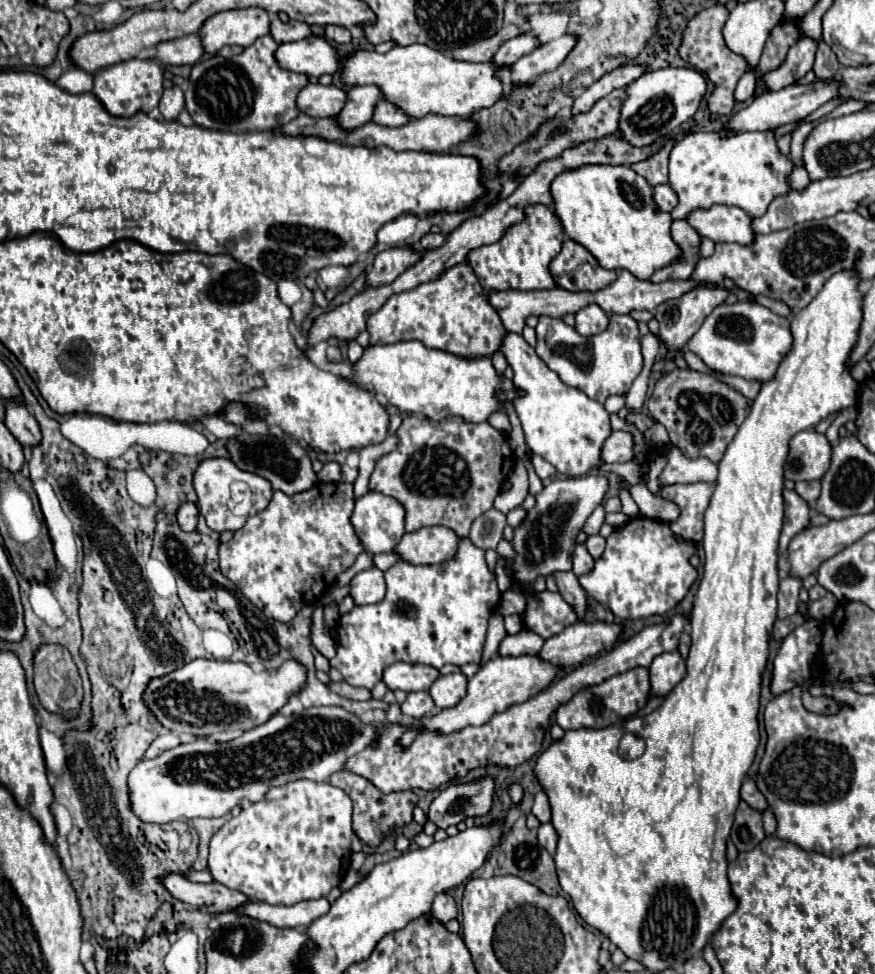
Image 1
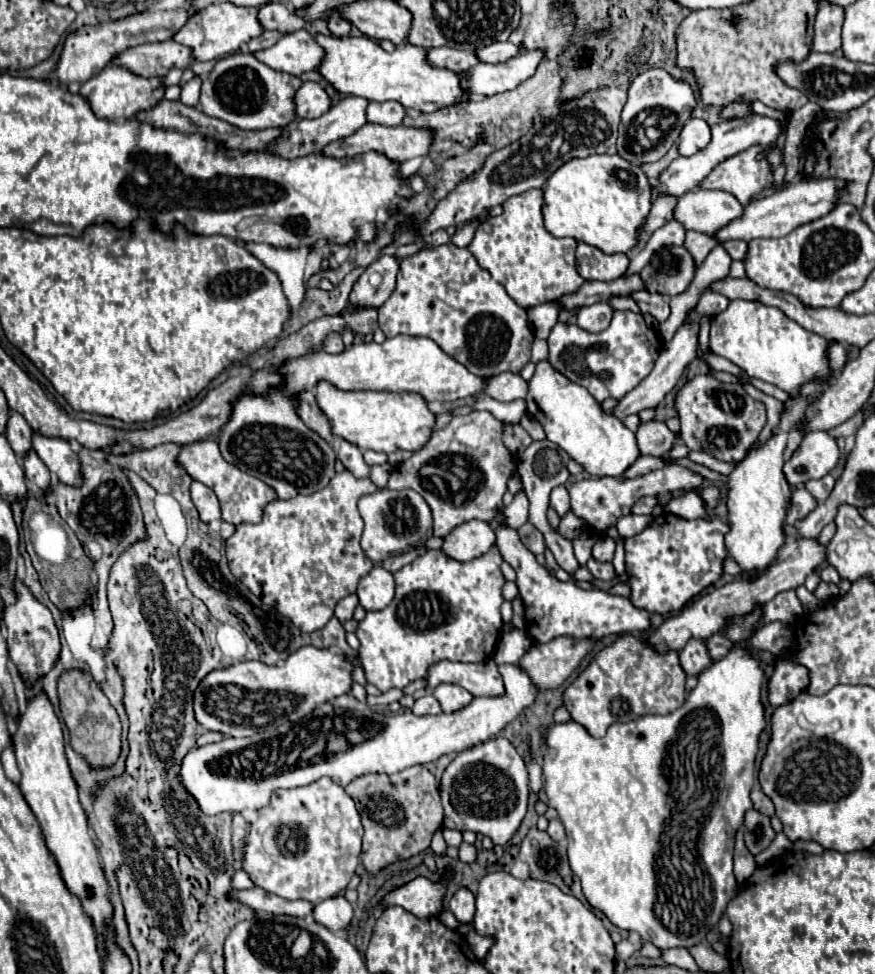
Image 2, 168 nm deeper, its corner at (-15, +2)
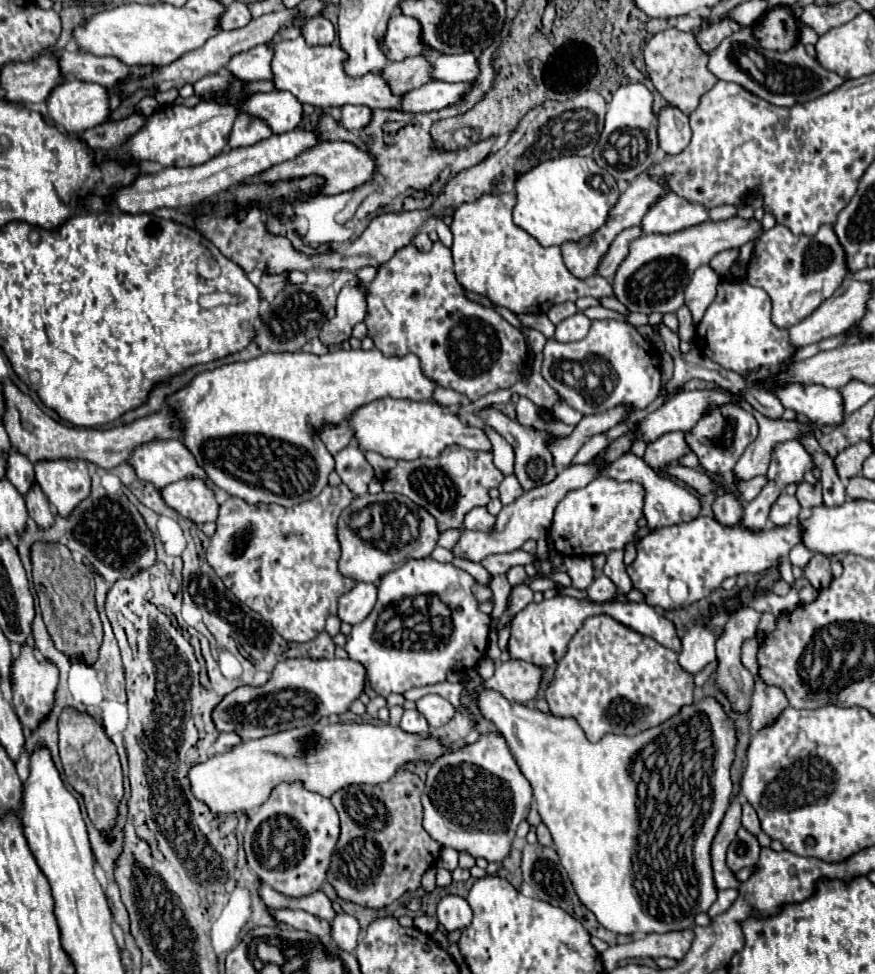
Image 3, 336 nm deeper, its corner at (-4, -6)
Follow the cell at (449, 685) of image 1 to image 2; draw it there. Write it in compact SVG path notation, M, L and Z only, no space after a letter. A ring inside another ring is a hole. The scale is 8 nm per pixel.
M455 684L437 686L433 690L433 696L439 700L443 712L447 712L447 714L455 712L455 710L461 710L463 706L467 706L473 700L473 696L467 690L463 690L461 686L455 686Z

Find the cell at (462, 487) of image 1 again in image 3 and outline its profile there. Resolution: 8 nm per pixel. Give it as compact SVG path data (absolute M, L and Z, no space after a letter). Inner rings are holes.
M448 446L438 458L400 460L384 478L384 492L398 492L408 496L418 506L424 506L438 522L440 530L460 528L464 514L476 506L486 506L488 490L504 480L492 462L492 452L474 452L460 446Z

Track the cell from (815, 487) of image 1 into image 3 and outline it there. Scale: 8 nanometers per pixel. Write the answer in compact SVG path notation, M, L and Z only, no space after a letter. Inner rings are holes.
M802 482L798 486L796 498L800 502L802 508L812 508L812 506L820 506L822 504L822 490L818 486L812 486L808 482Z

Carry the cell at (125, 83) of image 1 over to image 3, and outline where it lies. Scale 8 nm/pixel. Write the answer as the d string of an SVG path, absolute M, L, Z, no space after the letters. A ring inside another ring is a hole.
M68 78L60 82L56 88L52 88L46 106L48 116L54 120L58 128L62 128L68 134L80 134L92 126L104 124L108 120L110 108L108 108L108 94L104 94L104 86L96 86L92 82L76 82L76 78Z

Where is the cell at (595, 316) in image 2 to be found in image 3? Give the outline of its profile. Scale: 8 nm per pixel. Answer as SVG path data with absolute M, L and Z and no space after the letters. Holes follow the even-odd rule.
M574 314L570 318L564 318L558 326L556 326L556 332L554 332L554 340L556 342L576 342L580 338L584 338L590 330L590 324L592 320L584 314Z

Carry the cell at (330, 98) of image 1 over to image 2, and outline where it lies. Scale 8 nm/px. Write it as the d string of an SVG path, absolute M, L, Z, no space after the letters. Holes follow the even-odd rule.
M305 82L295 94L295 104L299 110L299 118L319 118L331 108L331 98L325 88L317 82Z

